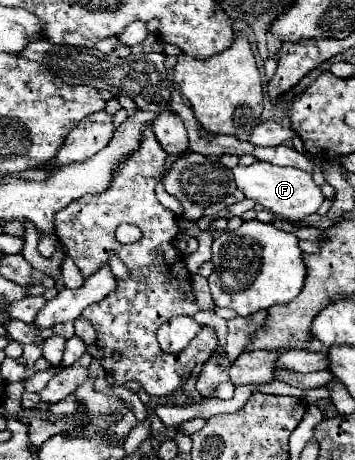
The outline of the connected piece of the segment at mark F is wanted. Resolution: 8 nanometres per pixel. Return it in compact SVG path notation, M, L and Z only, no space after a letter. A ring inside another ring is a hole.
M254 162L250 166L236 166L234 168L234 180L246 198L256 200L266 210L270 210L270 212L274 212L274 214L278 214L290 222L304 220L306 216L316 214L320 204L324 202L322 190L314 182L312 174L304 172L300 168L276 166L276 164L268 164L268 162Z

